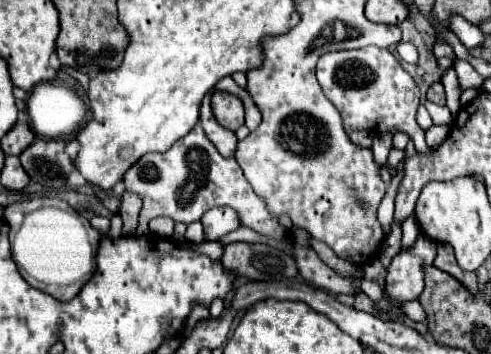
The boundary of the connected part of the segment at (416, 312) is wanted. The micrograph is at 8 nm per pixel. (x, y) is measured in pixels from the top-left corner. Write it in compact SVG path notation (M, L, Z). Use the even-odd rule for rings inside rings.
M414 300L414 302L404 302L404 304L402 304L402 312L408 314L412 320L424 320L424 310L422 310L422 306L420 306L418 300Z

